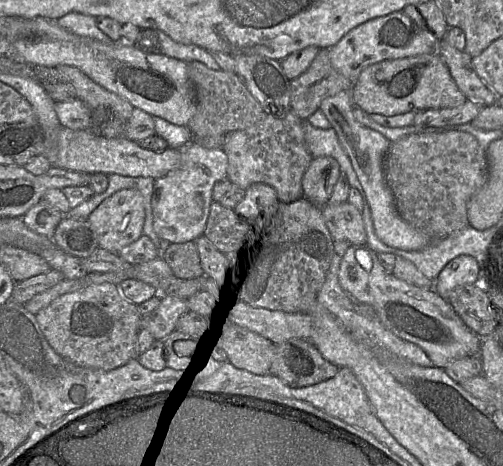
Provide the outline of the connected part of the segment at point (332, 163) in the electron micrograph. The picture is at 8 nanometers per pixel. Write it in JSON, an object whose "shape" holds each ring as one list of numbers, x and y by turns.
{"shape":[[313,158,302,178,302,195,324,206,340,175,339,163,334,158]]}

